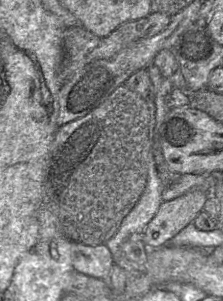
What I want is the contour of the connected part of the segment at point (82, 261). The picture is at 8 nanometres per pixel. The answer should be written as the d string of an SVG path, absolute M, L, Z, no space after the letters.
M73 243L72 264L78 273L108 280L114 260L110 249L104 244L87 246Z

